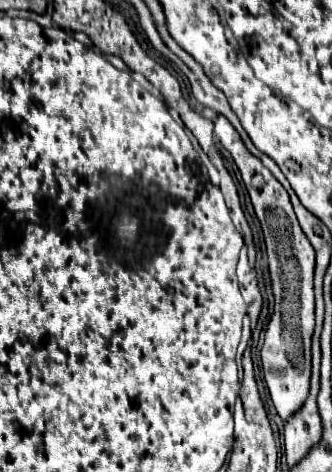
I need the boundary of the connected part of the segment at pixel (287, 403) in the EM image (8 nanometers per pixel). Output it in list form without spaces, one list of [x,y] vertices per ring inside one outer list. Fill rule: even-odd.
[[[218,115],[214,123],[214,137],[234,157],[234,163],[238,165],[242,173],[242,181],[248,189],[256,217],[260,219],[260,225],[264,231],[276,303],[274,303],[274,313],[266,329],[266,339],[264,339],[260,357],[262,357],[264,379],[266,379],[272,403],[278,415],[282,417],[282,421],[288,421],[292,415],[296,415],[294,411],[300,411],[310,391],[310,375],[312,375],[310,347],[312,347],[312,335],[314,335],[314,325],[316,325],[314,321],[316,251],[312,251],[308,237],[304,235],[300,223],[296,223],[296,215],[292,211],[292,203],[286,189],[260,163],[260,159],[254,157],[244,147],[240,135],[236,133],[236,129],[230,125],[230,121],[224,115]],[[300,379],[304,379],[304,383],[300,383]]]

